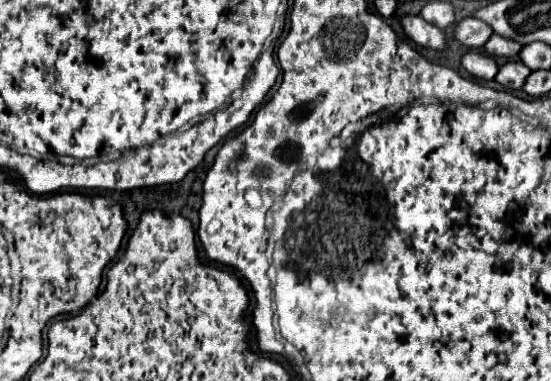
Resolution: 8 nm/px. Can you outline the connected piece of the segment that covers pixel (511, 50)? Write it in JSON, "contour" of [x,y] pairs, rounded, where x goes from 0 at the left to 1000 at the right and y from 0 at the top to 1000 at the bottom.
{"contour":[[[893,89],[889,105],[878,115],[878,131],[889,142],[889,147],[936,147],[944,136],[944,115],[940,110],[929,110],[922,100],[907,100],[904,89]]]}

